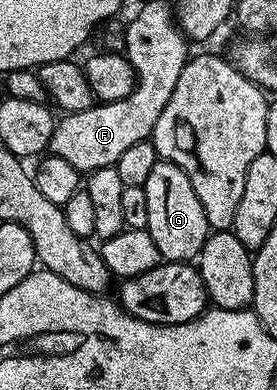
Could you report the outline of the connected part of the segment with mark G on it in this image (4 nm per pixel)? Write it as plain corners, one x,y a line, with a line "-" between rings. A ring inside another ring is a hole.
159,158
144,187
148,194
146,231
152,234
152,242
156,242
156,250
160,250
163,261
193,261
201,254
212,229
204,214
204,206
200,206
200,198
196,198
196,190
192,190
192,182
188,182
188,174
184,174
180,166

